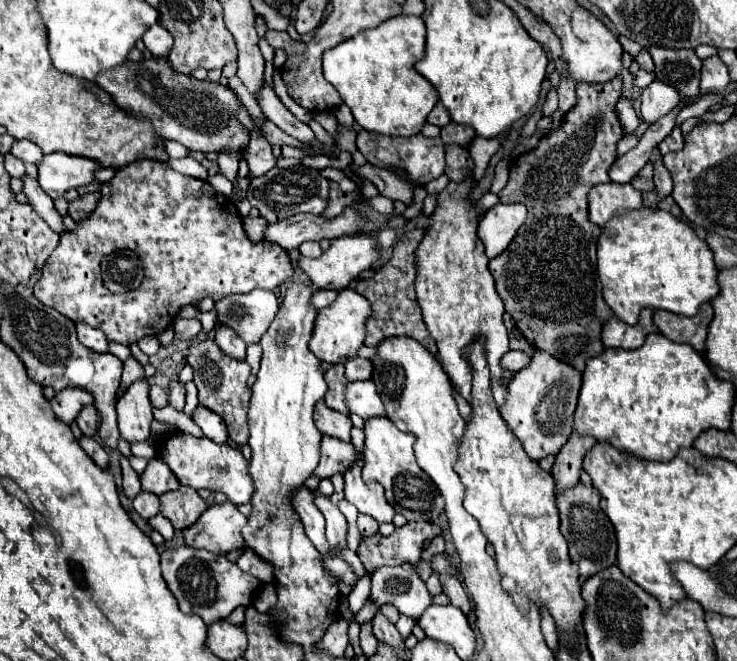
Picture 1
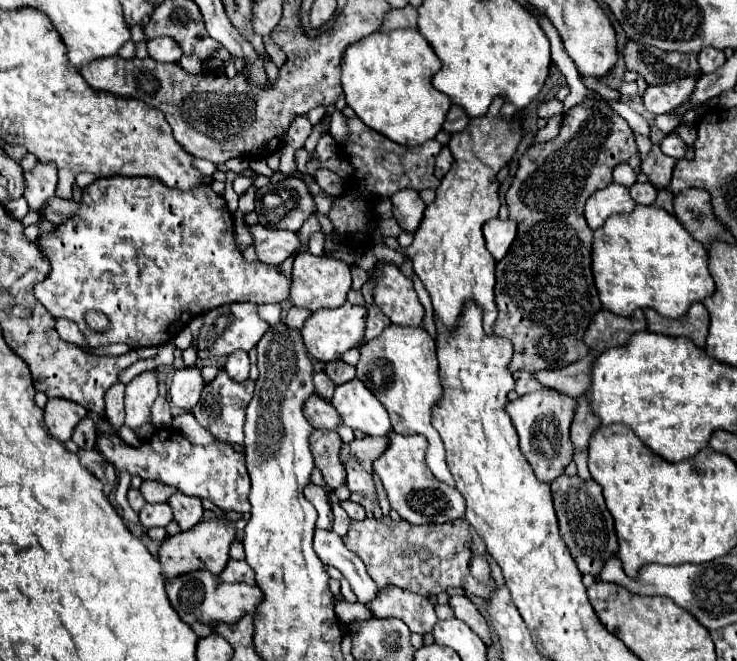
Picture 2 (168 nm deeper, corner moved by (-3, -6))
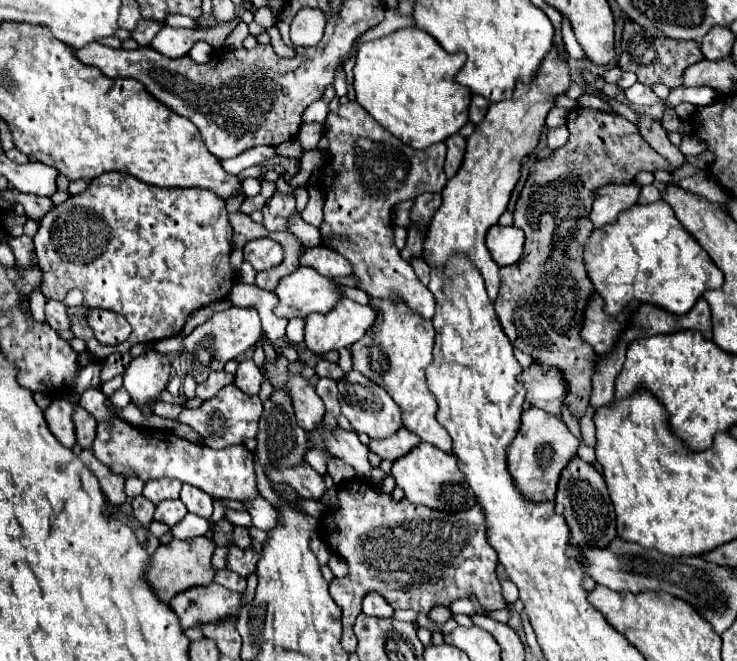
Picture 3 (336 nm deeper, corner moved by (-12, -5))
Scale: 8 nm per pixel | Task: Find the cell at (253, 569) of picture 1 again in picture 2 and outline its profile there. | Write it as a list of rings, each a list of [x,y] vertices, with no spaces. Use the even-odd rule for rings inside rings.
[[[229,559],[227,567],[221,571],[219,579],[225,579],[227,583],[251,583],[255,585],[255,573],[251,571],[251,567],[245,561],[235,561]]]

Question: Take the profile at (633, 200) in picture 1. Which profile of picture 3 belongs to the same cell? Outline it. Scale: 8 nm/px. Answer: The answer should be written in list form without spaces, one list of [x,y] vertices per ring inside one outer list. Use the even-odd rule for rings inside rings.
[[[636,184],[626,186],[602,186],[598,190],[598,196],[594,200],[590,220],[596,228],[602,228],[606,224],[614,224],[618,220],[618,214],[638,204],[640,188]]]

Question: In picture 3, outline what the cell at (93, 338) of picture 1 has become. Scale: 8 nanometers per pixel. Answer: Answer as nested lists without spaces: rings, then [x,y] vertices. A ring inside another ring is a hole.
[[[56,300],[46,302],[46,318],[50,326],[62,336],[62,338],[72,338],[72,324],[66,314],[66,306]]]

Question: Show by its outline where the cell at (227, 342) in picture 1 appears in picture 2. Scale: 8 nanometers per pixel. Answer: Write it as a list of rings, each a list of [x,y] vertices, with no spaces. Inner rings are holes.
[[[235,351],[233,355],[229,355],[229,359],[225,363],[225,371],[237,383],[247,381],[249,379],[249,357],[247,357],[247,353],[245,351]]]

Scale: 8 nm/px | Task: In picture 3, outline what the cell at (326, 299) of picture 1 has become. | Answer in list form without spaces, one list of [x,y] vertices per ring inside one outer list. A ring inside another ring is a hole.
[[[292,318],[286,328],[286,338],[290,342],[302,342],[304,340],[304,318]]]

